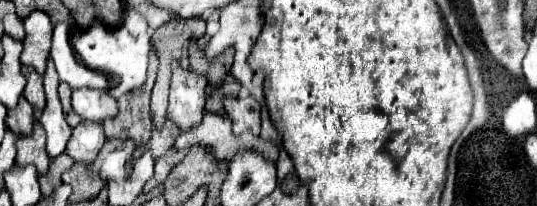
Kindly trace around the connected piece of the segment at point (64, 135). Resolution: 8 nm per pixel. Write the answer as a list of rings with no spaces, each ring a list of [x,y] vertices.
[[[52,60],[48,62],[46,74],[44,74],[44,92],[46,92],[46,108],[40,116],[40,124],[44,126],[46,136],[48,136],[48,142],[46,142],[48,156],[54,160],[56,156],[64,152],[72,136],[72,128],[64,120],[64,112],[58,98],[58,74],[54,70]]]

